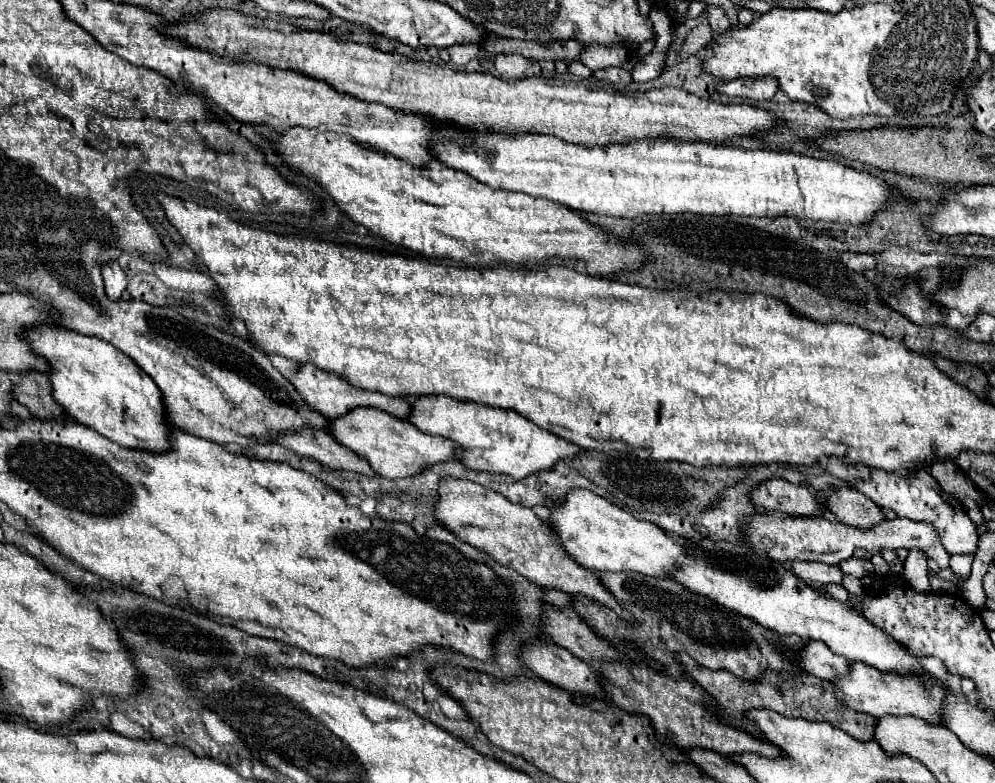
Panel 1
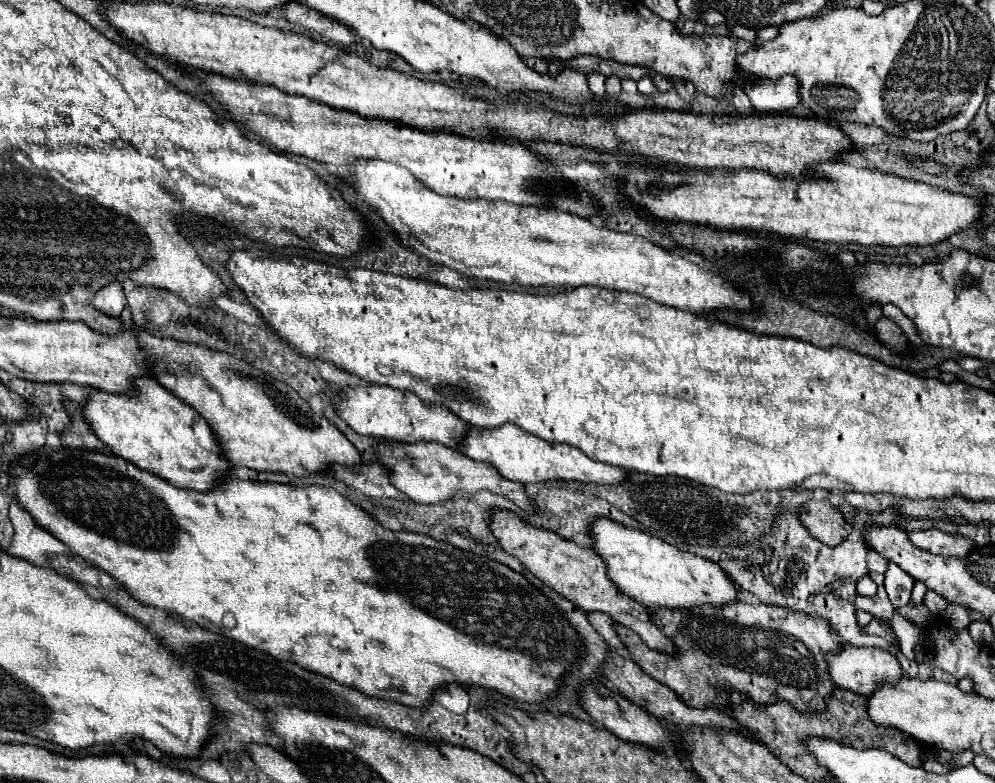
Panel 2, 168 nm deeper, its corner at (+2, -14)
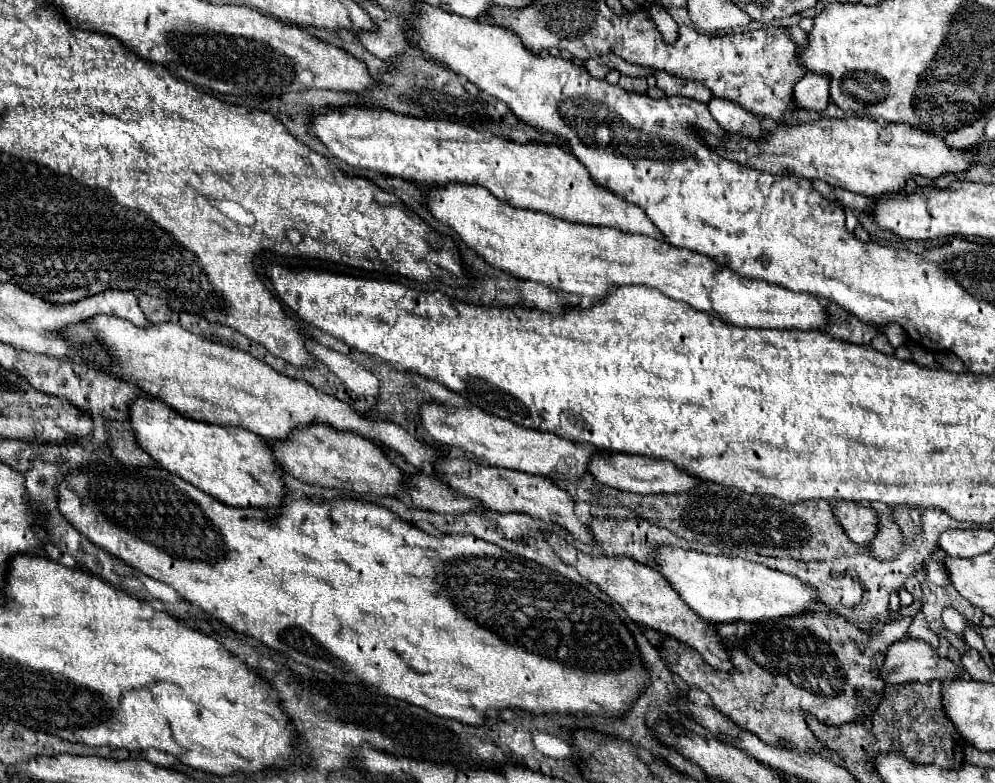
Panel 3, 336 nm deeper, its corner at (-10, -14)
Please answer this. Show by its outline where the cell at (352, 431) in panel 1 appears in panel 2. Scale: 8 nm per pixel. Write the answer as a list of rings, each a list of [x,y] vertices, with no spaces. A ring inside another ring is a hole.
[[[416,442],[416,444],[380,444],[376,450],[378,462],[388,466],[392,484],[410,496],[418,504],[444,504],[454,498],[472,498],[480,490],[488,490],[492,494],[500,494],[512,500],[518,508],[526,512],[536,512],[536,504],[526,494],[524,486],[518,482],[506,480],[492,464],[478,462],[464,456],[458,450],[448,446],[440,446],[436,442]]]

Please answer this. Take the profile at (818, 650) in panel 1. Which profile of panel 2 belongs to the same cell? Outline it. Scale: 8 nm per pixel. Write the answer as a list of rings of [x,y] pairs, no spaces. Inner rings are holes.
[[[844,646],[842,652],[828,654],[826,662],[830,668],[832,680],[838,688],[846,688],[846,690],[852,690],[852,692],[864,694],[864,696],[872,694],[872,690],[876,690],[876,686],[880,686],[880,682],[896,682],[896,680],[904,678],[904,670],[902,670],[898,658],[882,648]]]

